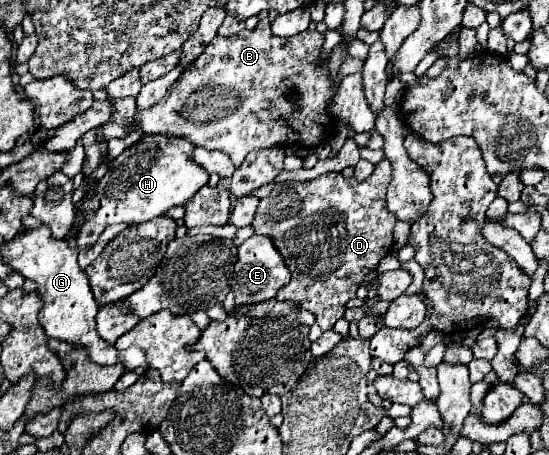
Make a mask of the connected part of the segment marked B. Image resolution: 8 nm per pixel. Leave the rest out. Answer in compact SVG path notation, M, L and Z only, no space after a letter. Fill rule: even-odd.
M261 19L253 29L243 29L231 37L215 37L199 59L183 71L183 75L171 85L167 95L149 109L137 109L131 123L115 123L107 121L97 127L97 139L109 141L113 137L123 139L135 127L141 127L143 133L167 133L181 135L191 139L191 143L201 145L205 149L223 151L229 155L235 167L239 167L249 151L267 149L273 145L305 145L317 147L319 143L329 139L329 131L333 127L333 119L329 117L329 101L335 95L331 91L333 81L327 77L327 65L321 71L313 71L313 59L321 51L323 35L319 31L303 31L293 37L275 37L269 27L269 19ZM285 91L297 91L297 107L289 103Z

